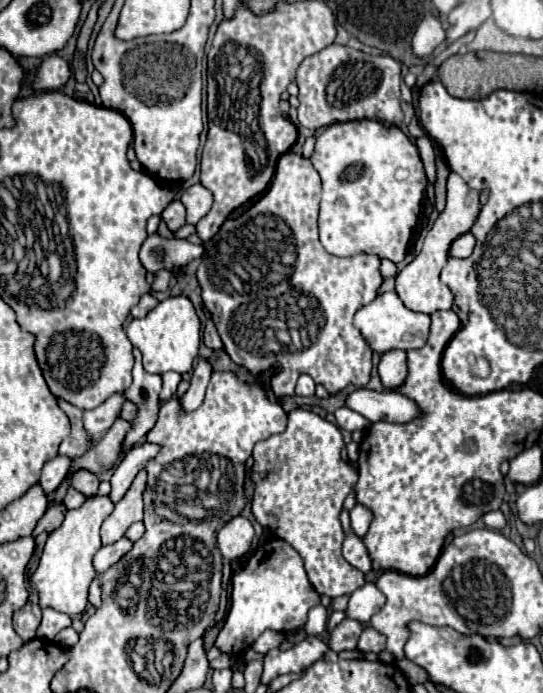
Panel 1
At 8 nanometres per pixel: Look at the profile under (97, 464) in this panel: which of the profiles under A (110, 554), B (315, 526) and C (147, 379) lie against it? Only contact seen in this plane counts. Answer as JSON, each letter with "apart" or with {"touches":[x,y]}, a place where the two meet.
{"A":"apart","B":"apart","C":{"touches":[126,436]}}

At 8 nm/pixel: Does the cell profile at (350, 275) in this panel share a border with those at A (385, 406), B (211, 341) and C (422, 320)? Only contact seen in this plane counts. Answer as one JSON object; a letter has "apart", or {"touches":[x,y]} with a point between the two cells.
{"A":{"touches":[355,388]},"B":{"touches":[217,332]},"C":{"touches":[358,328]}}

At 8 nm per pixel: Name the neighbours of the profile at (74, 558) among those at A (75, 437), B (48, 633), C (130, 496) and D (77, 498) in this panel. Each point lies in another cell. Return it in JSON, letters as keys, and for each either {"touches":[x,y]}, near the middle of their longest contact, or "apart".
{"A":"apart","B":{"touches":[57,610]},"C":{"touches":[102,522]},"D":{"touches":[78,506]}}

